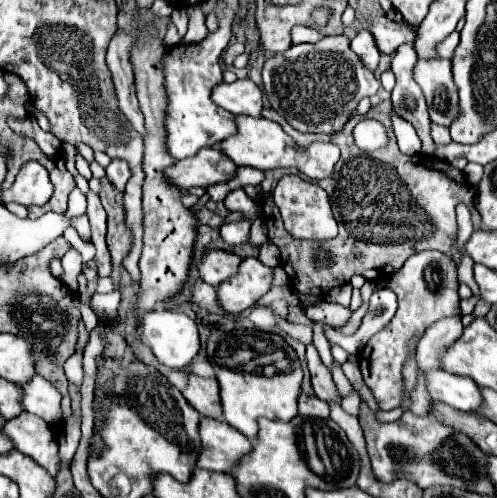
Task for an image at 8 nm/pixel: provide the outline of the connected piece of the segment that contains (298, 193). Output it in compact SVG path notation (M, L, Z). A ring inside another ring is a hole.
M287 174L277 182L273 190L273 200L283 216L287 232L291 232L295 238L325 242L337 236L337 220L331 214L327 192L319 184L303 180L298 175Z

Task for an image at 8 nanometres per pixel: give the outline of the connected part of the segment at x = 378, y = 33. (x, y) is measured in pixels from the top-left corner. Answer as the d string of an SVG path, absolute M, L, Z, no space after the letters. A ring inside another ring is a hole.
M387 16L371 18L369 32L375 38L375 44L381 54L393 54L401 44L411 42L415 38L415 28L403 22L393 22Z

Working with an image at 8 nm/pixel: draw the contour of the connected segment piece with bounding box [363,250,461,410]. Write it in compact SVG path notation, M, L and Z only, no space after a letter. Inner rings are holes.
M425 250L415 254L403 264L403 268L389 276L387 288L397 294L399 310L391 318L391 324L377 332L363 352L367 352L367 374L365 384L371 388L377 404L381 410L393 410L401 406L403 398L403 384L401 384L401 366L407 358L407 342L413 336L421 336L429 324L439 318L459 314L459 280L457 280L457 266L451 256L436 250Z

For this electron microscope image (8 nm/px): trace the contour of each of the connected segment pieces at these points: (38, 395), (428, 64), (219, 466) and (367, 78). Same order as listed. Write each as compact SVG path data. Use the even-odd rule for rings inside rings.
M35 376L27 384L21 384L21 406L45 422L61 420L61 394L43 376Z
M443 58L419 60L415 80L425 94L431 120L439 126L451 126L455 116L459 116L459 94L451 74L451 62Z
M201 418L199 436L201 452L197 458L197 468L229 472L239 462L239 458L251 452L251 442L223 420Z
M327 36L317 44L291 46L287 52L271 56L263 66L263 88L267 100L271 102L271 108L279 112L299 132L323 132L323 134L339 132L349 120L349 114L357 108L359 100L365 96L373 96L379 90L379 86L381 82L355 56L345 36Z

